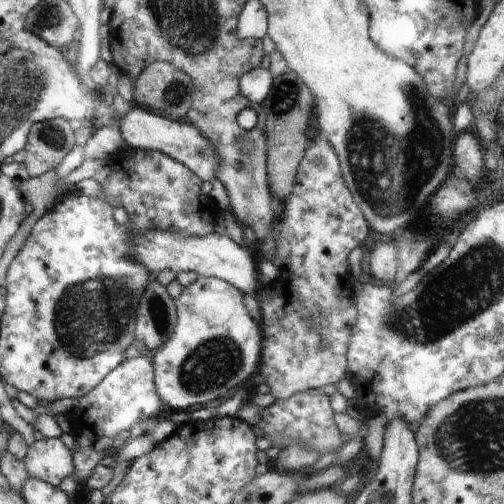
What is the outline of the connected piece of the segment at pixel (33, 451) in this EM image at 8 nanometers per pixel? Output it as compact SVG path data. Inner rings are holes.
M44 437L28 446L23 463L30 477L55 487L76 471L76 465L72 464L72 452L66 450L66 445L58 437Z

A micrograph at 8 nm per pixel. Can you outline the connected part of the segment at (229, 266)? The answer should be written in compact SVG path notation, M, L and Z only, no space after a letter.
M155 229L132 236L136 262L148 269L152 276L161 270L173 270L179 274L182 271L194 271L199 277L216 277L233 284L244 294L257 297L262 288L258 267L251 251L242 245L237 245L227 234L210 233L203 237L190 237L175 233L173 229Z

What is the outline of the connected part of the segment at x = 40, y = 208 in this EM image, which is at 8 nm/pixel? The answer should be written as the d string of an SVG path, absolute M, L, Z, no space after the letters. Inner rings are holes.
M54 171L45 172L44 175L28 177L20 181L20 194L30 203L30 214L42 218L58 201L57 183L59 178Z

